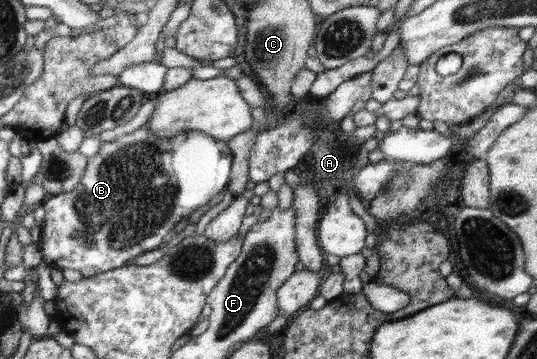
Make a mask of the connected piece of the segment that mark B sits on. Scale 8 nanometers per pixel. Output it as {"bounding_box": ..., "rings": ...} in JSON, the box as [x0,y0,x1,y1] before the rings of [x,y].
{"bounding_box":[38,125,234,277],"rings":[[[143,125],[112,142],[101,142],[96,156],[89,158],[82,180],[73,191],[47,196],[40,204],[46,211],[42,241],[38,244],[42,259],[50,266],[80,271],[83,277],[127,266],[145,252],[162,247],[172,227],[206,205],[216,193],[224,191],[230,181],[230,163],[234,157],[226,141],[200,131],[184,131],[174,137],[156,137]]]}

